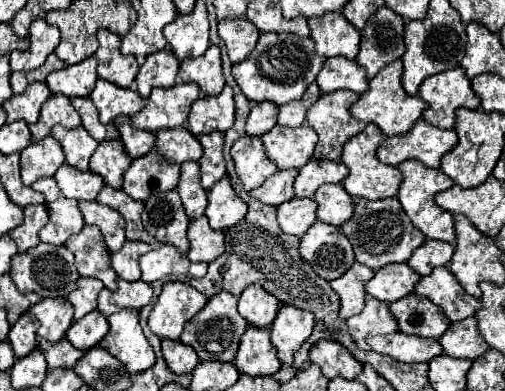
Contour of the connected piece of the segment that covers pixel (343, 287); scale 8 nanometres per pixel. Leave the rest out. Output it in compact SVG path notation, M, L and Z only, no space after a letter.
M356 262L344 276L330 282L330 286L340 296L340 318L350 318L360 314L366 302L364 284L374 276L374 270Z

